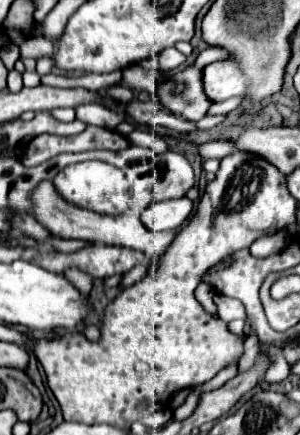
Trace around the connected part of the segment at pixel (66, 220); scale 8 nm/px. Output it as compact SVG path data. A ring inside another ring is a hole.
M42 182L32 194L32 202L34 202L34 218L40 224L44 224L54 236L86 240L86 242L92 242L92 244L122 246L122 248L138 250L138 252L144 254L144 266L146 268L154 266L158 262L158 258L168 250L170 242L174 242L174 238L182 232L182 228L168 230L168 232L152 232L152 230L146 230L146 226L142 226L142 220L138 216L134 216L134 214L108 216L108 214L98 214L98 212L90 212L86 208L74 206L74 204L66 202L56 192L52 182Z

